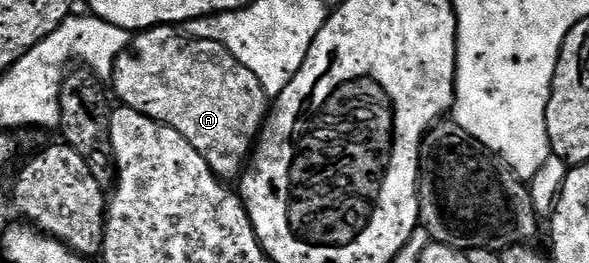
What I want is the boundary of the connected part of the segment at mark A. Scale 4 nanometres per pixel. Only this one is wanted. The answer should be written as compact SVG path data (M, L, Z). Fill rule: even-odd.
M171 26L149 28L146 32L132 35L127 49L117 58L109 84L113 92L115 87L122 107L135 108L141 114L177 130L177 134L181 134L181 138L185 138L185 142L205 158L213 174L224 182L234 181L242 173L269 111L269 98L253 70L241 66L225 46L198 40Z

